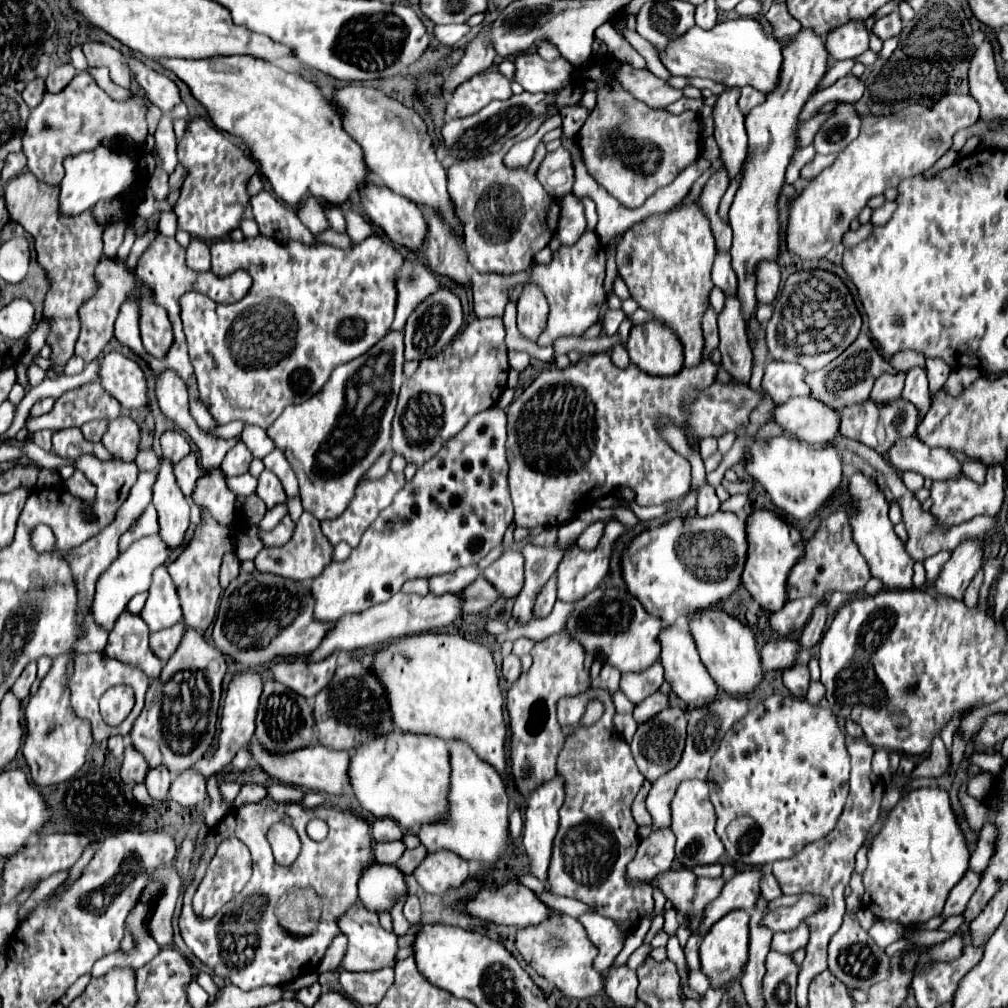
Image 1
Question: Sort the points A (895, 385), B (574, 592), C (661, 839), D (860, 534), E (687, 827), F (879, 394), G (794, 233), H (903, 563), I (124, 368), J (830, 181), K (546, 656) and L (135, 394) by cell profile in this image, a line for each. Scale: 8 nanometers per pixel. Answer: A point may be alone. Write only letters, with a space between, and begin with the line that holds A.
A F
B
C
D H
E
G J
I L
K

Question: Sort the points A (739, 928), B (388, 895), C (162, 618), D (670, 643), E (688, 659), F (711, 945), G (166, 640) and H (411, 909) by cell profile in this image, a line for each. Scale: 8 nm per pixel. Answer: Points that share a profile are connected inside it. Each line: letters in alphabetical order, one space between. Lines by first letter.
A F
B
C
D E
G
H

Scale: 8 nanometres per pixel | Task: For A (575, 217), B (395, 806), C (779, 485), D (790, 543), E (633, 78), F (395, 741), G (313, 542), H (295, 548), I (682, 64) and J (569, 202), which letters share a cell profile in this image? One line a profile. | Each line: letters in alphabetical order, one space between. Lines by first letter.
A J
B F
C
D
E
G H
I

